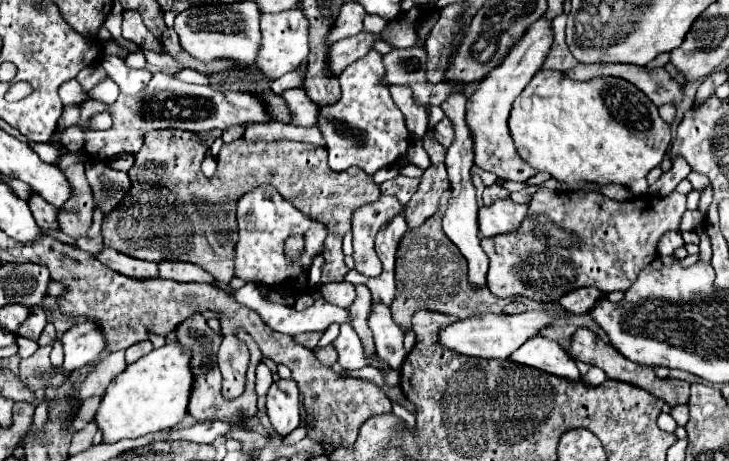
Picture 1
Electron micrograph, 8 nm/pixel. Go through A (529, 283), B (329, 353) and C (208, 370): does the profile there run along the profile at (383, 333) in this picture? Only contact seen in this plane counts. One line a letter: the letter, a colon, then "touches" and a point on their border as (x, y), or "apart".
A: apart
B: apart
C: apart

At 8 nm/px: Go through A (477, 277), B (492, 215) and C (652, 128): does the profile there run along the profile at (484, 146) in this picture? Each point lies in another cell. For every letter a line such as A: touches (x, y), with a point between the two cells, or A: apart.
A: touches (469, 130)
B: apart
C: touches (509, 126)

